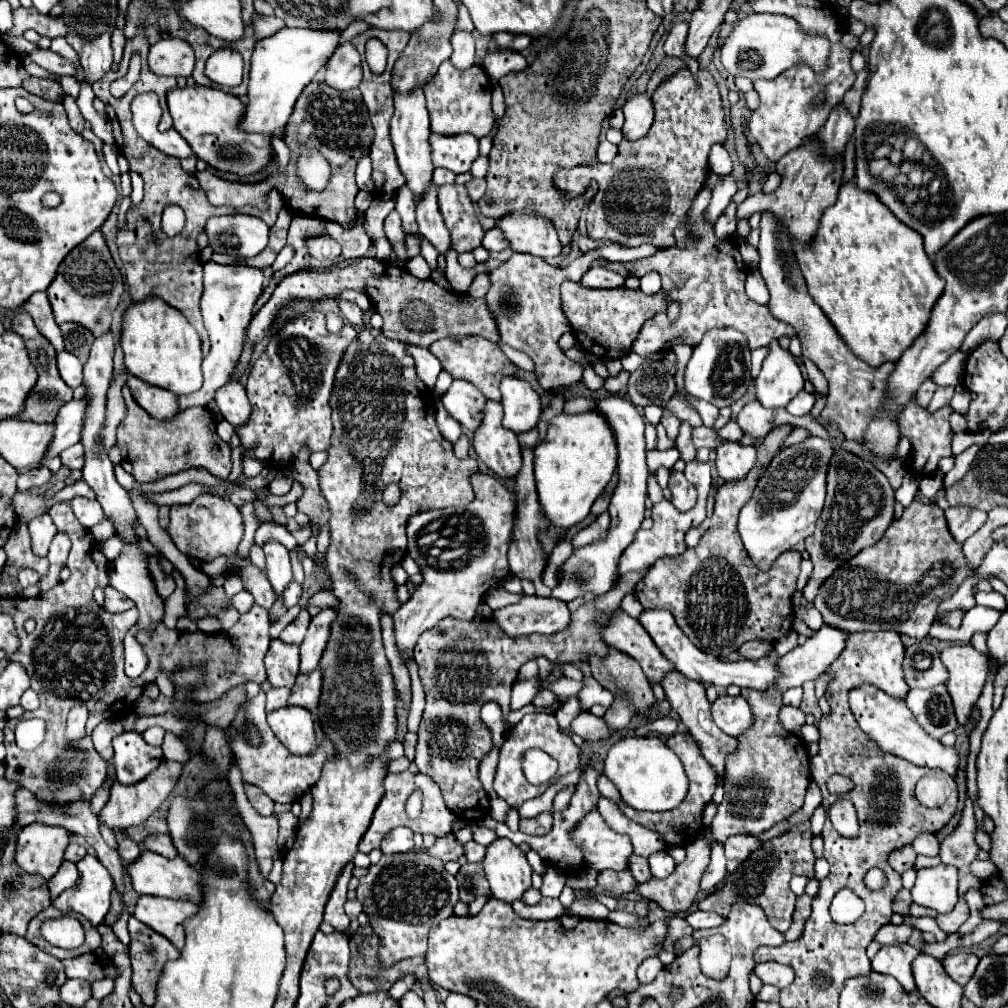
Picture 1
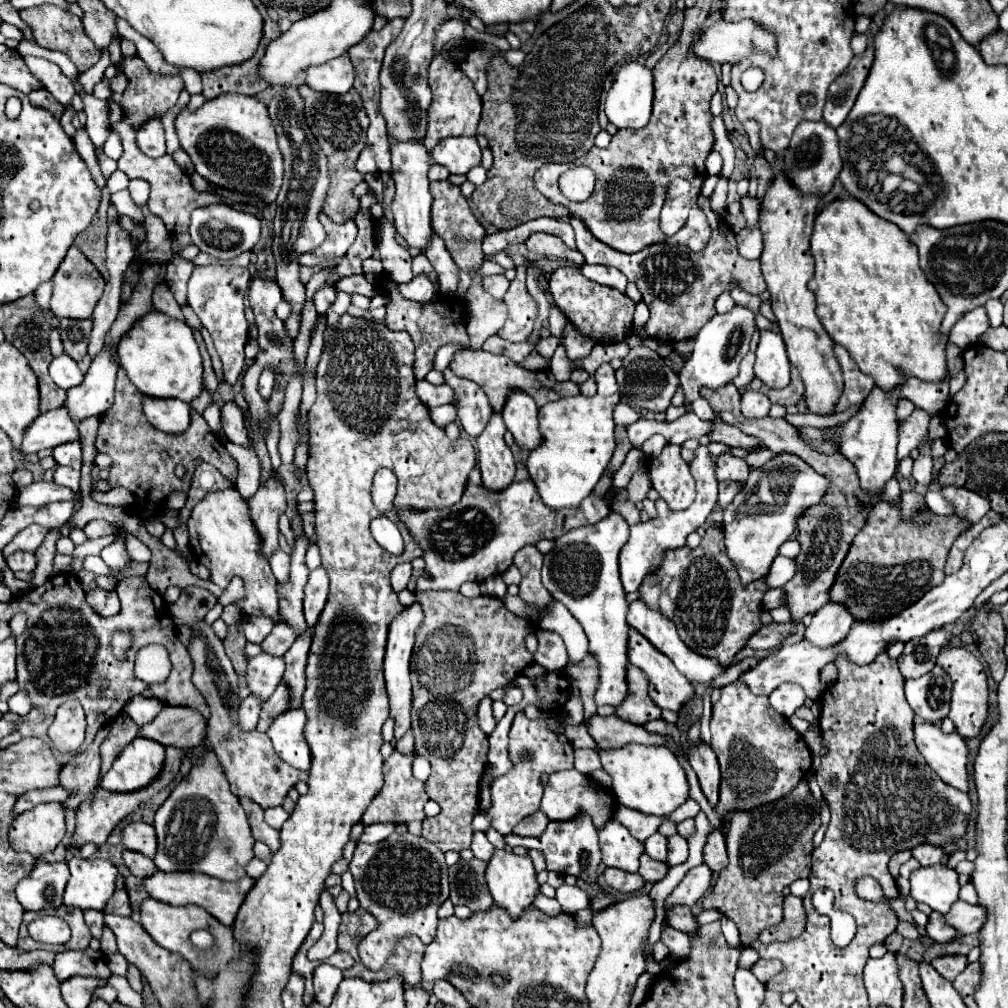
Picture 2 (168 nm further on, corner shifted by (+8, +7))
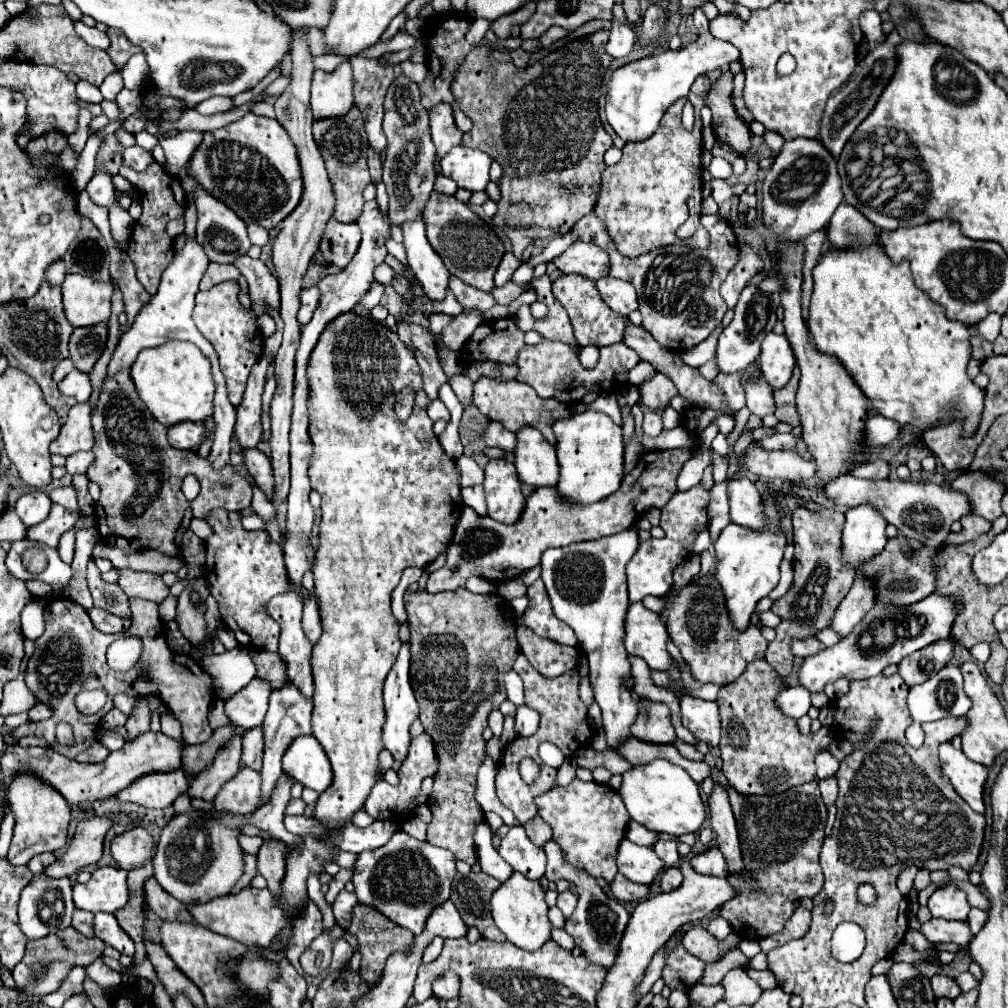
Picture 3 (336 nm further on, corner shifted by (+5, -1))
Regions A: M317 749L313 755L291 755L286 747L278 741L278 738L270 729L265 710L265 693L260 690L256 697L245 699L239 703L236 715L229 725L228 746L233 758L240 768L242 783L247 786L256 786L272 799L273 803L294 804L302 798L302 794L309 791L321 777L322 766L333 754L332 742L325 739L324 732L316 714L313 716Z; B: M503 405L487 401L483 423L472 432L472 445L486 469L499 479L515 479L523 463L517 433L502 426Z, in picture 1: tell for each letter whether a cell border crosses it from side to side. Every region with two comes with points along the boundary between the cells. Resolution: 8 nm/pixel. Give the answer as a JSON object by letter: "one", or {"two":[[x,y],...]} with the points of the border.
{"A":"one","B":"one"}

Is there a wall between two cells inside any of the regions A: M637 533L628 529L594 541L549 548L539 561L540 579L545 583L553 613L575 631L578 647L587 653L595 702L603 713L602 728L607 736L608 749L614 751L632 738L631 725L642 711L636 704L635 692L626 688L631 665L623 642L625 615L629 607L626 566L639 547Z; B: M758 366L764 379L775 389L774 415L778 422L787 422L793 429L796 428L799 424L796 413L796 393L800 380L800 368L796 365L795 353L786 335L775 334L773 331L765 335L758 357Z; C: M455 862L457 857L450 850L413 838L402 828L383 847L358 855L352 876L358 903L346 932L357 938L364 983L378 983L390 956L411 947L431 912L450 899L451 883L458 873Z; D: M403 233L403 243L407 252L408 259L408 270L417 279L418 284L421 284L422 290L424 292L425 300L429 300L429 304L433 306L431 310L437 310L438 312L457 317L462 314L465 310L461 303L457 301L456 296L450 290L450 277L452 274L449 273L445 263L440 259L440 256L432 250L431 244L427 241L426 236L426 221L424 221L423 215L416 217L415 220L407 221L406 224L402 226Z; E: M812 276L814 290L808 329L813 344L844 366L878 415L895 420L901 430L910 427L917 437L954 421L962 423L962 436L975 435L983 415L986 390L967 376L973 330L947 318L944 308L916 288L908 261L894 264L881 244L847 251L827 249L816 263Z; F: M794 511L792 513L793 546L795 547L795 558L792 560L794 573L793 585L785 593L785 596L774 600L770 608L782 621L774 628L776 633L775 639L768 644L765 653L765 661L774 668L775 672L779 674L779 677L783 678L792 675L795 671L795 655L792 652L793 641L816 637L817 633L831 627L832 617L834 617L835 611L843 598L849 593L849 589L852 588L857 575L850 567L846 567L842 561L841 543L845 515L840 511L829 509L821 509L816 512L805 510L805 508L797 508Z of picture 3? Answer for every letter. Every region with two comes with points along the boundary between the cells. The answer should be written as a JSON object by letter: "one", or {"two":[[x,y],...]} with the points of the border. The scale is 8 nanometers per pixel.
{"A":"one","B":{"two":[[796,365],[788,381],[782,387],[775,389]]},"C":{"two":[[358,903],[371,905],[388,918],[403,925],[413,935]]},"D":{"two":[[449,289],[445,292],[445,296],[442,299],[430,302]]},"E":"one","F":"one"}

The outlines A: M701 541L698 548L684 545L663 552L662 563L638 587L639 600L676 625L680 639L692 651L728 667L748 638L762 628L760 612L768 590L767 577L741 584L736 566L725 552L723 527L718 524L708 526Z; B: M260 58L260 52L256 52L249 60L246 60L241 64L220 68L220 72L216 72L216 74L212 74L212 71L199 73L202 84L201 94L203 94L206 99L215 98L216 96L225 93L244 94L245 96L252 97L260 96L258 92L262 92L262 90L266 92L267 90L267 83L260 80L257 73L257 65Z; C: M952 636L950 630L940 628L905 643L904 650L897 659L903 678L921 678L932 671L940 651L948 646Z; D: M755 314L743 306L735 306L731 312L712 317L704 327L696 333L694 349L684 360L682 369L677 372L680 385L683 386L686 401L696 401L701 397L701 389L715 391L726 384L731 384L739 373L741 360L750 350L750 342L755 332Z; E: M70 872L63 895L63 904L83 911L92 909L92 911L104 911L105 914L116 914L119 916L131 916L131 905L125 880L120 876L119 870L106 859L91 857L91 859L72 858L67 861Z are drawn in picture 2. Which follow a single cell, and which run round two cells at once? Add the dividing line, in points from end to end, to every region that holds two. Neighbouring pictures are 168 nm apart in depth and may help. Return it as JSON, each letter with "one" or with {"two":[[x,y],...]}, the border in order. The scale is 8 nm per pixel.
{"A":"one","B":"one","C":"one","D":"one","E":{"two":[[119,875],[114,882],[114,891],[102,908],[103,910]]}}

